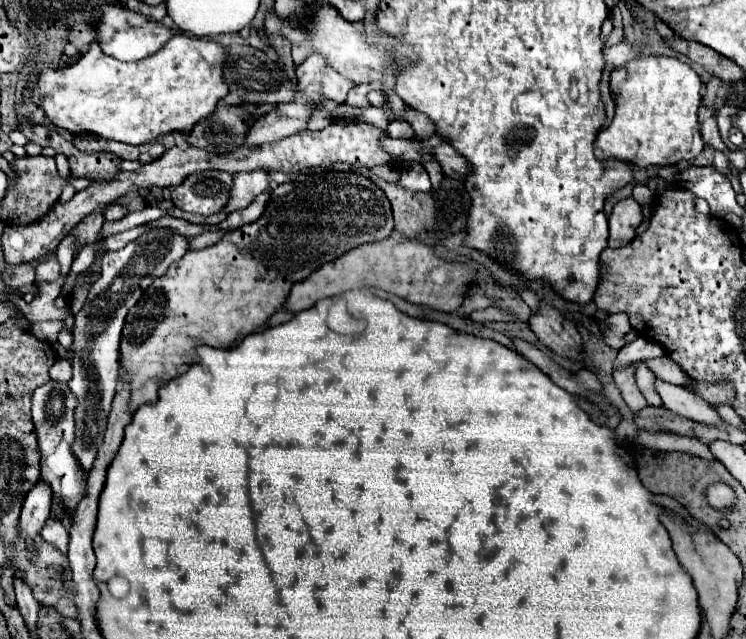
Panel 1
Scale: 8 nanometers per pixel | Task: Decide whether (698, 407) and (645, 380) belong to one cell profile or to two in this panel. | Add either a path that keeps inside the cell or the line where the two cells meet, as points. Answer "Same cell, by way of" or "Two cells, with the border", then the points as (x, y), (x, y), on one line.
Two cells, with the border (657, 379), (654, 382), (654, 388), (656, 389), (656, 392), (660, 395), (660, 398), (662, 399), (663, 407)

